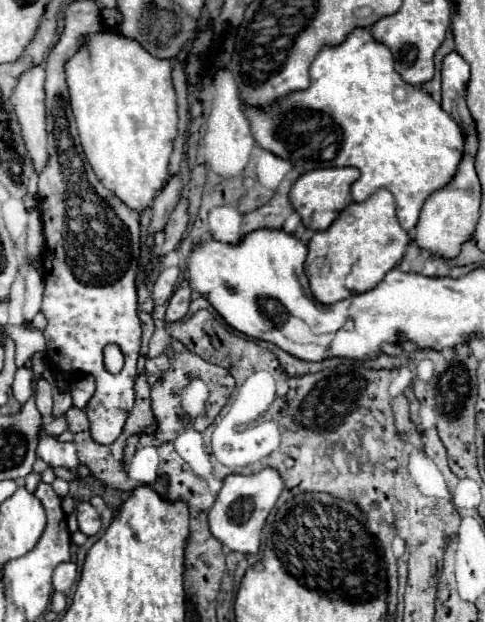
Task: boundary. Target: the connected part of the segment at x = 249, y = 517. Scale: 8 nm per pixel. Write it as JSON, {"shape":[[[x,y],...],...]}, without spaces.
{"shape":[[[263,469],[257,475],[227,475],[209,511],[209,529],[213,531],[213,537],[231,551],[239,551],[243,555],[257,553],[261,543],[261,529],[281,491],[283,481],[275,469]]]}

